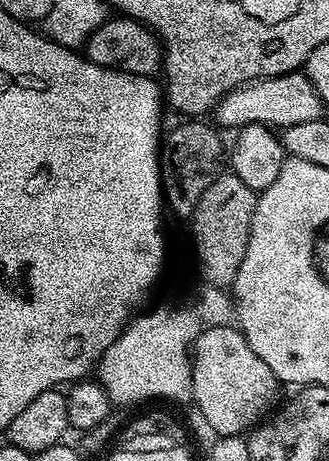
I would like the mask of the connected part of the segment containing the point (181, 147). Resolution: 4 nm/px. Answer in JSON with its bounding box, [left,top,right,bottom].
[159,118,227,218]

